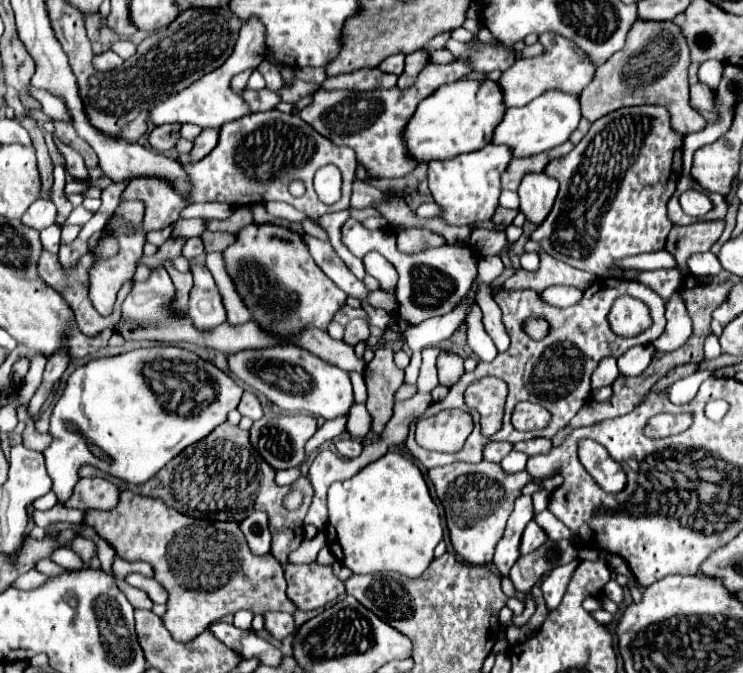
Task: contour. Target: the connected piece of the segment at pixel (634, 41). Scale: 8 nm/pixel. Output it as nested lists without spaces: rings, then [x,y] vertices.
[[[637,20],[627,34],[625,46],[597,68],[593,82],[581,92],[583,118],[595,122],[623,106],[659,104],[677,116],[677,130],[681,134],[703,130],[707,120],[689,106],[689,64],[689,46],[673,20]]]

